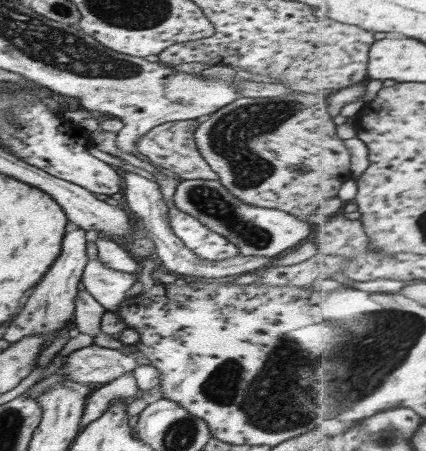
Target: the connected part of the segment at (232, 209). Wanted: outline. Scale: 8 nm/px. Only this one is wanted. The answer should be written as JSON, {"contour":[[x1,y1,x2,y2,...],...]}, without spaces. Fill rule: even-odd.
{"contour":[[181,180,172,197,175,209,194,217,207,229,222,235,237,246,242,256,270,257,281,255,299,246,310,235,310,225,305,218,273,209,243,204,229,194,217,180]]}

